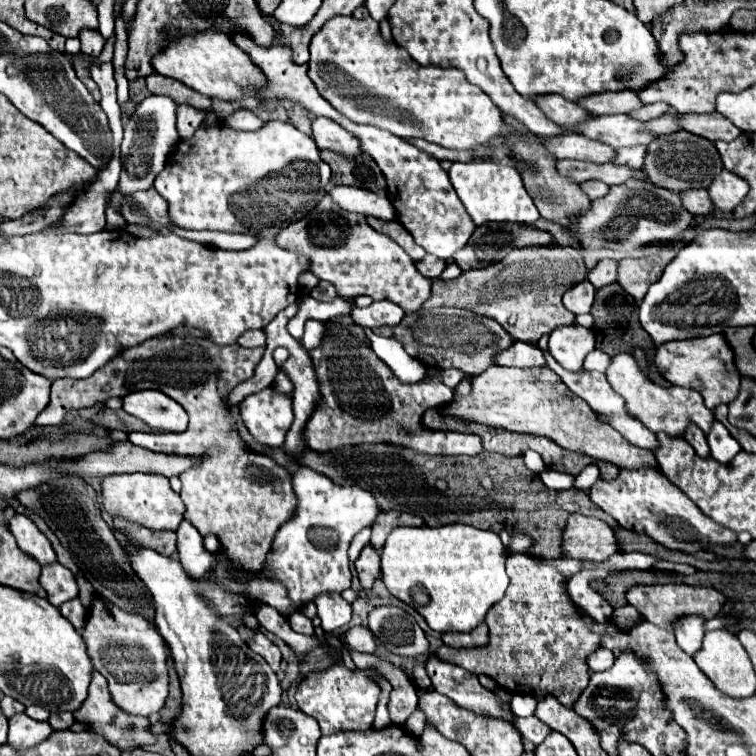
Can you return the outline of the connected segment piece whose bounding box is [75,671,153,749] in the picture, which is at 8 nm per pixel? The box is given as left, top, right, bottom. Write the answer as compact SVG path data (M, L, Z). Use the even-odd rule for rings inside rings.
M93 671L91 685L89 685L89 695L87 701L81 705L79 711L75 711L77 721L85 721L91 725L91 731L101 733L111 745L117 745L119 749L131 749L131 747L141 747L147 743L153 743L151 733L147 731L149 719L147 717L129 717L127 713L121 713L113 701L109 701L109 691L107 691L107 681L101 673Z

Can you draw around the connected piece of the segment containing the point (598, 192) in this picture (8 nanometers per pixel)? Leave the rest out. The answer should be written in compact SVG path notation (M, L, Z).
M583 181L583 183L581 183L581 189L585 191L585 195L587 195L591 201L603 197L603 195L609 191L609 187L607 187L605 183L601 183L601 181Z

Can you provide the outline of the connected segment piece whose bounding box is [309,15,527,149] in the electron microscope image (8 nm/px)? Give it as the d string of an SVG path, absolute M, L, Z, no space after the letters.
M337 15L329 19L311 39L309 77L319 89L321 97L325 97L341 115L355 123L385 129L397 137L421 137L447 149L477 149L479 145L485 145L495 137L527 139L527 135L519 133L513 125L503 121L501 109L489 99L489 95L481 87L465 81L465 75L459 69L417 65L409 57L409 53L405 53L405 49L395 43L387 43L381 37L379 23L371 17L355 19L353 15Z

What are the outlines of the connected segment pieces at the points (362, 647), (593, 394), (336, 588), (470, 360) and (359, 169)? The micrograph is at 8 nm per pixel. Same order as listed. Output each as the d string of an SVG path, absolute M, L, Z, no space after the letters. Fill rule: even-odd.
M351 627L345 635L343 635L343 641L349 649L355 649L355 651L361 651L361 653L373 653L375 651L375 639L373 639L373 633L367 629L367 627Z
M544 351L543 354L545 359L547 359L547 365L565 381L565 385L567 385L575 395L579 395L581 399L585 399L593 411L597 411L599 415L603 415L603 417L607 419L607 423L609 423L613 429L617 429L629 443L633 443L633 445L637 445L637 447L643 447L643 449L655 449L655 447L657 447L655 433L651 433L641 421L637 421L637 417L633 417L633 415L627 411L623 397L613 391L613 387L609 385L605 373L587 371L587 369L581 369L581 371L577 371L577 373L569 373L569 371L561 369L561 367L557 365L557 361L553 361L553 357L549 351Z
M301 467L301 469L297 469L297 473L293 473L293 491L297 497L297 509L295 509L293 517L287 523L283 523L281 529L277 531L271 551L267 555L267 561L263 565L265 569L261 571L261 577L273 579L273 581L285 585L287 595L291 599L289 613L295 613L297 609L301 611L303 605L315 601L323 593L341 593L351 587L351 571L349 571L349 557L347 557L349 543L363 527L373 525L377 513L381 511L379 505L373 501L373 495L367 493L365 489L339 487L327 475L317 473L309 467Z
M421 309L421 313L407 313L401 325L377 327L373 333L393 337L403 343L405 351L423 363L427 369L459 369L475 377L495 365L495 355L513 347L515 339L491 317L477 315L469 309Z
M321 151L321 159L331 167L333 185L353 185L369 189L381 197L387 195L387 179L375 165L375 159L371 159L367 153L347 159L337 153Z

